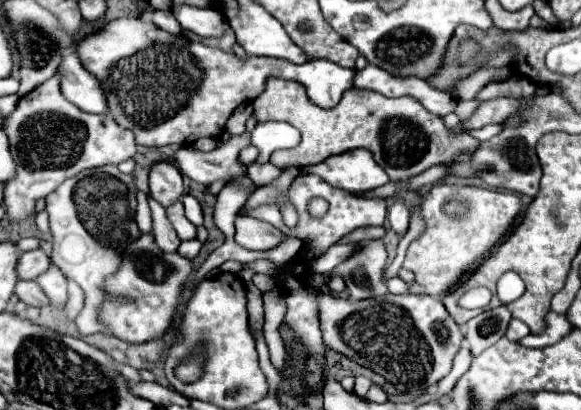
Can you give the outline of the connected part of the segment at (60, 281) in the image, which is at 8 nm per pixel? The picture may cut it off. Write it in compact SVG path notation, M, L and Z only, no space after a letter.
M53 266L49 272L45 272L45 276L39 276L35 282L45 290L45 294L49 296L53 306L59 306L59 304L67 302L67 298L69 298L67 278L63 276L63 272L59 268Z

